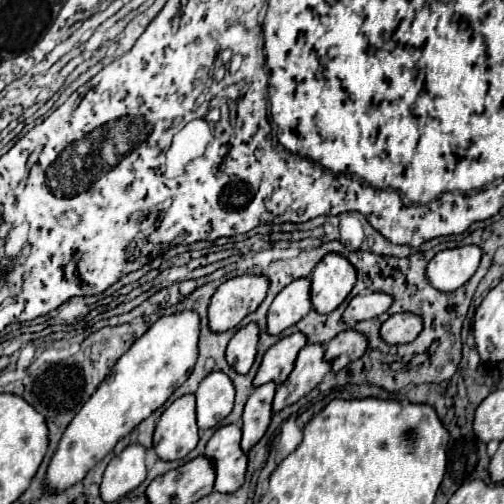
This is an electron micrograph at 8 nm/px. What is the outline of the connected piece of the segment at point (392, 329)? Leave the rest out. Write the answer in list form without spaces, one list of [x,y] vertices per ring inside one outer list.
[[[401,312],[401,314],[393,314],[389,320],[385,320],[381,324],[379,334],[381,334],[383,342],[387,342],[387,344],[407,344],[407,342],[413,342],[421,330],[423,330],[421,316]]]

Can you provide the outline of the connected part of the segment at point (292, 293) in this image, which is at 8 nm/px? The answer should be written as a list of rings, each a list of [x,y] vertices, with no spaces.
[[[299,278],[277,294],[267,312],[267,330],[271,336],[297,324],[311,310],[309,286],[309,278]]]

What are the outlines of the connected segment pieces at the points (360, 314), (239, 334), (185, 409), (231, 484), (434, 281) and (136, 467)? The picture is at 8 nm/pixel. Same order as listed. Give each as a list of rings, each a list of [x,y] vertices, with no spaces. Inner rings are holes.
[[[383,292],[359,294],[347,304],[341,320],[343,322],[361,322],[361,320],[375,318],[375,316],[383,314],[391,306],[391,302],[393,302],[393,298]]]
[[[247,324],[235,332],[227,346],[227,362],[237,370],[237,374],[247,374],[255,362],[259,344],[259,328],[257,324]]]
[[[195,396],[177,398],[159,418],[153,434],[153,450],[161,460],[181,460],[199,442],[195,422]]]
[[[237,424],[219,428],[205,446],[203,456],[215,464],[215,490],[231,494],[243,486],[247,454],[239,446],[241,428]]]
[[[461,246],[437,252],[427,264],[427,280],[439,292],[453,292],[475,274],[479,260],[479,246]]]
[[[141,444],[127,446],[121,454],[117,454],[101,482],[101,500],[103,502],[117,502],[125,498],[131,490],[135,490],[147,476],[145,468],[145,448]]]

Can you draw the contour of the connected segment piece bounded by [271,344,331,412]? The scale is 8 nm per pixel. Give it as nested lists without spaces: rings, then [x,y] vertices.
[[[307,344],[305,348],[301,348],[293,372],[283,384],[277,386],[275,400],[271,406],[273,412],[295,404],[323,380],[323,376],[331,370],[331,362],[323,358],[323,350],[325,348],[321,344]]]

